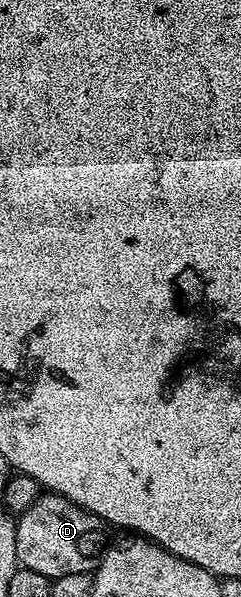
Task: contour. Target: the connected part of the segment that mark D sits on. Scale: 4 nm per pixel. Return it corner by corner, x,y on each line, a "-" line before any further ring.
39,494
34,504
17,516
16,522
19,564
32,569
32,573
44,573
52,581
68,577
68,573
93,573
108,546
102,520
62,495

